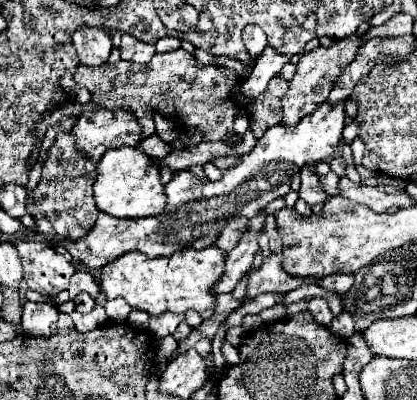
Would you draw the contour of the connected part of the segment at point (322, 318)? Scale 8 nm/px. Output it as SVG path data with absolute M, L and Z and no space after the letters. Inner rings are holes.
M312 297L308 299L308 311L320 325L328 325L332 321L332 311L328 307L328 301L322 297Z

